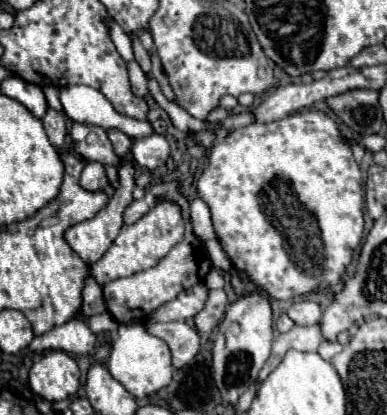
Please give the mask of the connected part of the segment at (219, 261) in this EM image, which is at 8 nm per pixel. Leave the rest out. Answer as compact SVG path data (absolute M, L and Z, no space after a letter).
M208 240L208 242L206 242L206 250L208 250L208 256L210 256L212 268L216 268L216 270L222 270L222 272L230 272L232 264L230 264L228 256L224 254L224 250L220 248L218 240Z

